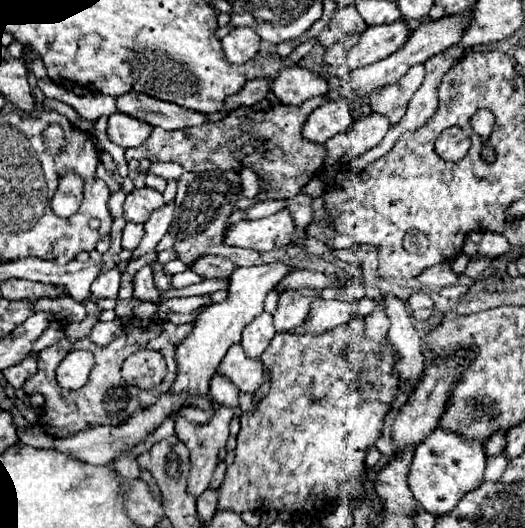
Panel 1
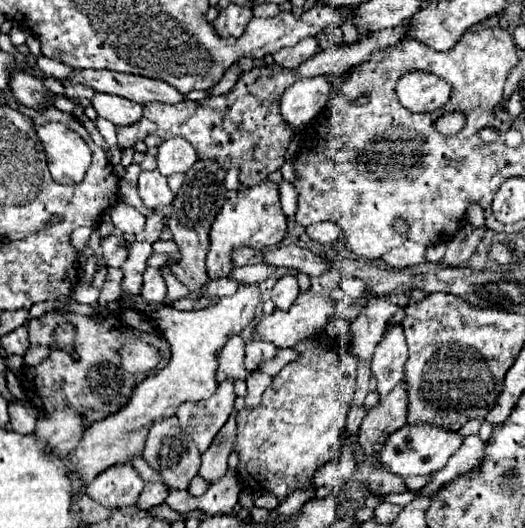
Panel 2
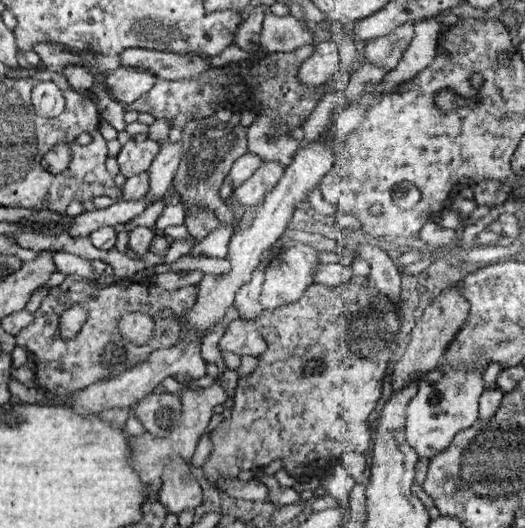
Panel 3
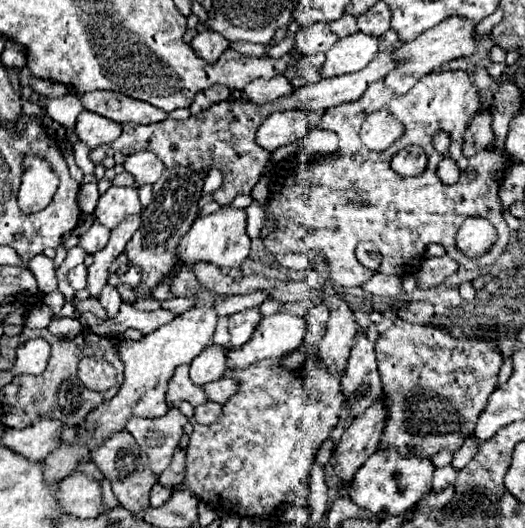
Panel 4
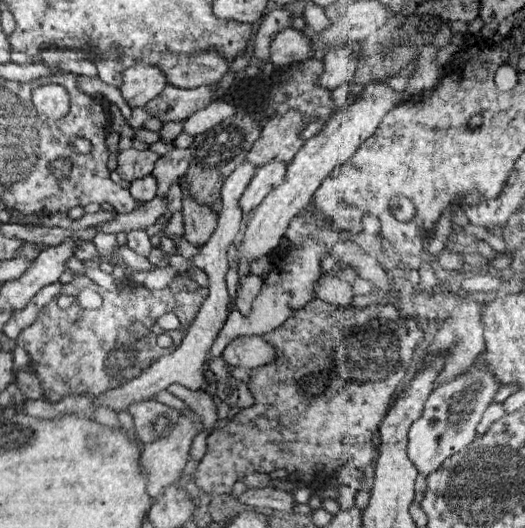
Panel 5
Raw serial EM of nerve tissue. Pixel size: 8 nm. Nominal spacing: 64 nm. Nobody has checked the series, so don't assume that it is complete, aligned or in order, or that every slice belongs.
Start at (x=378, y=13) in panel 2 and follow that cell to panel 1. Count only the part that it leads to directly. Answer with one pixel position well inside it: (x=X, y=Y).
(x=377, y=43)

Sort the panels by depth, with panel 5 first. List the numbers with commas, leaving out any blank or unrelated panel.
5, 3, 1, 4, 2

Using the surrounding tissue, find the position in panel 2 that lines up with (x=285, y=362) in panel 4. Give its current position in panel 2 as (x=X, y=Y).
(x=323, y=335)

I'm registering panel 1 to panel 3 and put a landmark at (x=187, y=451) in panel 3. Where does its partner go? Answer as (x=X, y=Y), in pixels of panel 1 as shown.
(x=193, y=495)

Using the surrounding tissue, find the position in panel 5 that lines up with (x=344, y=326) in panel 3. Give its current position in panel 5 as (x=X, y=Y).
(x=342, y=349)

